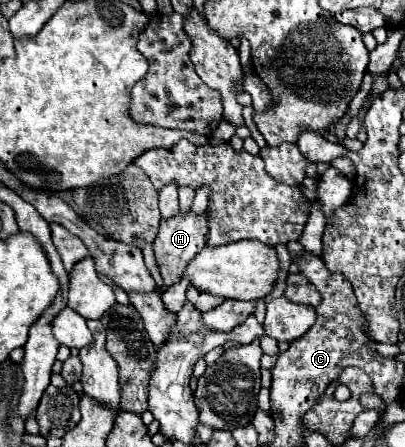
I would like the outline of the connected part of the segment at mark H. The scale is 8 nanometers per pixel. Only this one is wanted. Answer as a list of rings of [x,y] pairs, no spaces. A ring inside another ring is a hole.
[[[191,211],[189,213],[179,213],[167,221],[161,221],[159,225],[159,233],[153,241],[155,247],[155,261],[159,265],[159,273],[163,277],[163,285],[159,289],[159,293],[167,291],[171,285],[175,285],[185,271],[185,265],[189,265],[189,261],[205,247],[205,237],[207,237],[207,223],[209,223],[209,213],[203,213],[201,217],[195,217]]]

